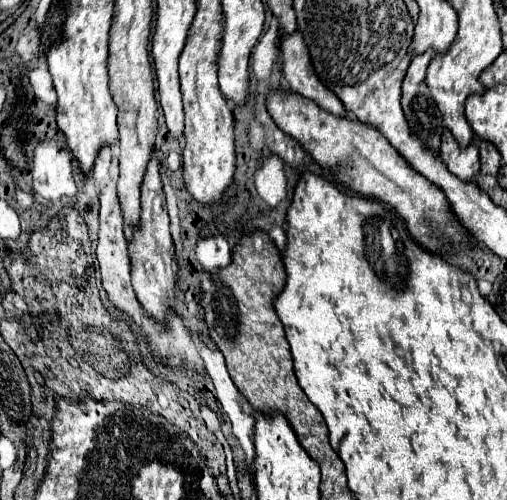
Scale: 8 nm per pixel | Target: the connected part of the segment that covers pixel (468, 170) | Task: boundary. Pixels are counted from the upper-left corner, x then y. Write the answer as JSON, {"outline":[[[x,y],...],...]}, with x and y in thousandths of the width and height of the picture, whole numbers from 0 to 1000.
{"outline":[[[874,260],[870,268],[870,316],[882,328],[882,340],[890,348],[897,348],[901,356],[929,364],[933,352],[945,344],[945,300],[941,300],[941,284],[929,280],[925,292],[909,296],[893,268],[886,260]]]}

